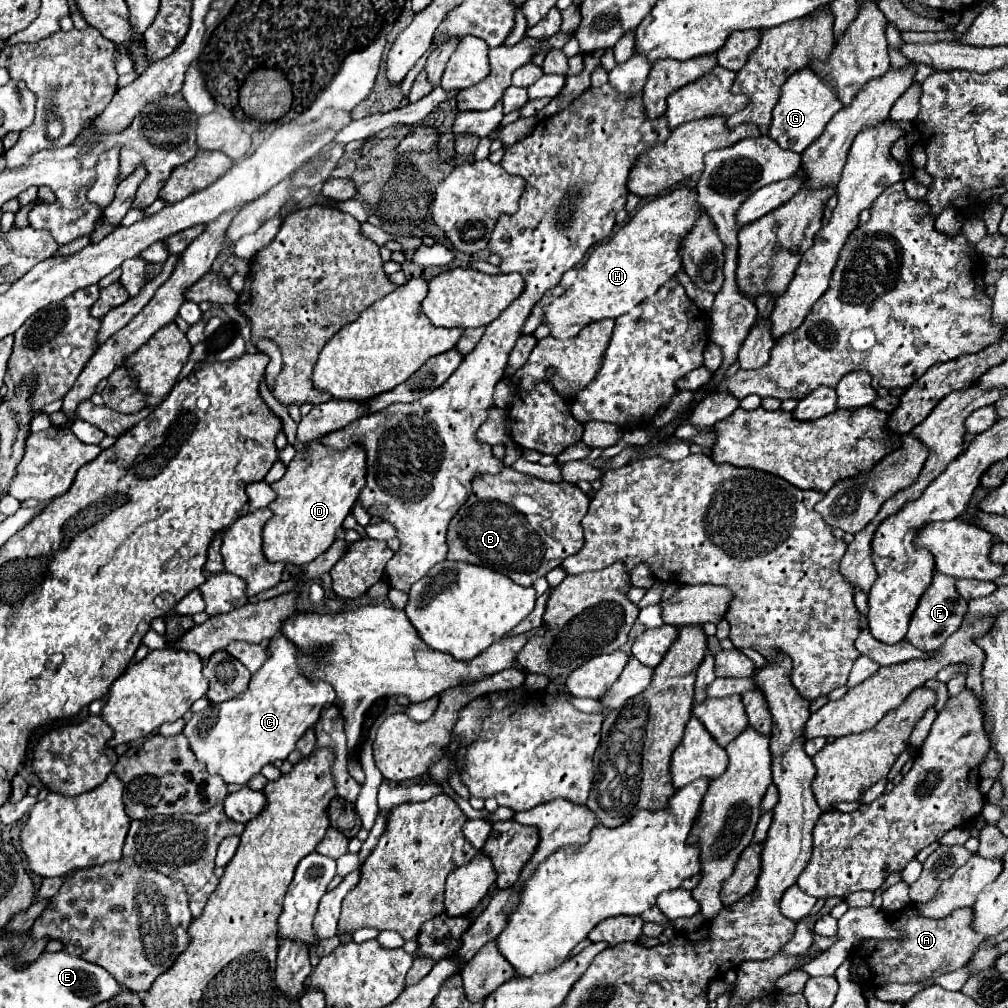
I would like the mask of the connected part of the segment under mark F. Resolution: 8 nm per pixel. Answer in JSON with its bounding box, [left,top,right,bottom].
[905,572,967,652]

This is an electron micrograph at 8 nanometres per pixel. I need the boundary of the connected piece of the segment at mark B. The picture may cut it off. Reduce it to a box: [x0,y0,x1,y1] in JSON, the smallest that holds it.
[447,468,589,586]

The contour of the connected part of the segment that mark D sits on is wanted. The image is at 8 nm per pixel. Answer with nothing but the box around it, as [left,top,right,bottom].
[263,438,367,566]

